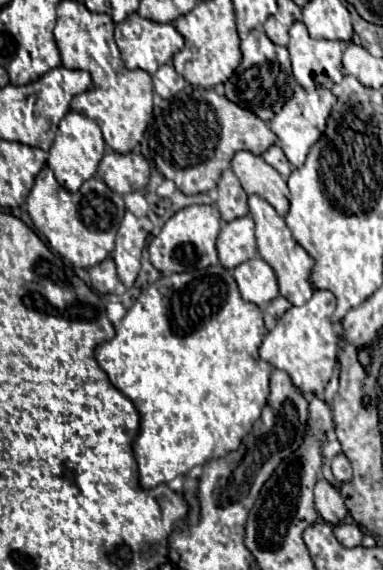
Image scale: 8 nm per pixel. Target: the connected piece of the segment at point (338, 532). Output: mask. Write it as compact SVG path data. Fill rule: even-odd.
M338 523L334 525L334 535L344 547L356 547L362 541L362 529L356 523Z

